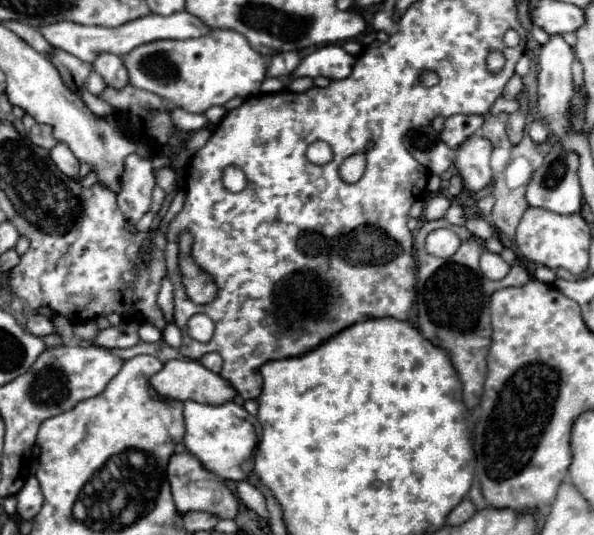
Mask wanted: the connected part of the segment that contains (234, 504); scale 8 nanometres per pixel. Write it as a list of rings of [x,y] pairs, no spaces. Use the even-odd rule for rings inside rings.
[[[188,451],[170,457],[168,481],[172,487],[172,497],[174,497],[176,509],[182,515],[188,511],[204,511],[204,513],[214,513],[218,519],[234,519],[238,513],[238,499],[232,495],[232,491],[226,487],[226,483],[218,475],[206,471],[200,465],[200,461],[194,455],[190,455]]]

